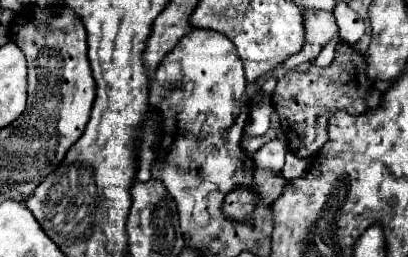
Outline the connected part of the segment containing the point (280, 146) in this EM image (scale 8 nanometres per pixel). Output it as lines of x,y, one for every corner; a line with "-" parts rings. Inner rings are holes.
271,139
259,151
255,151
253,159
255,159
257,167
267,167
267,169
273,169
275,173
279,173
285,163
285,153
287,153
285,143
281,139

